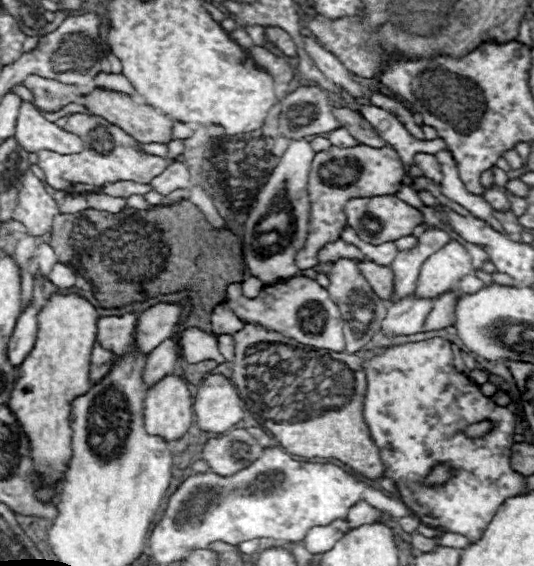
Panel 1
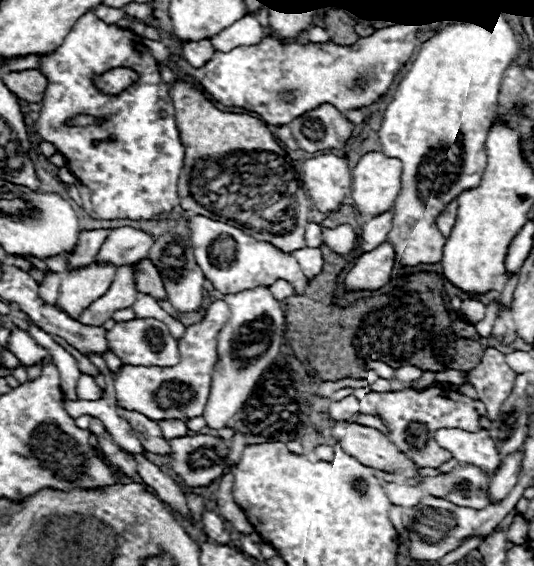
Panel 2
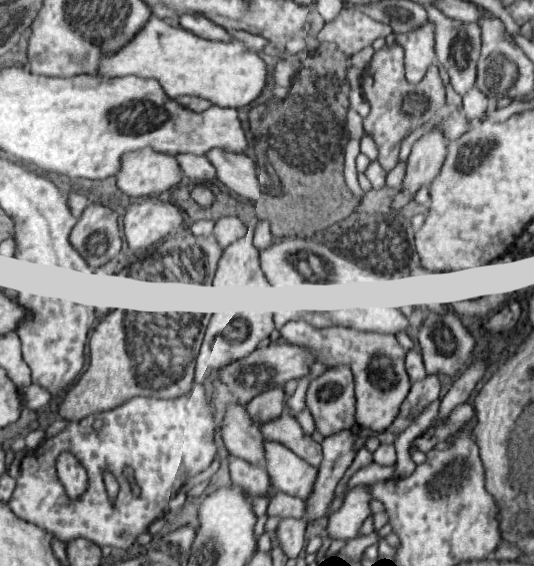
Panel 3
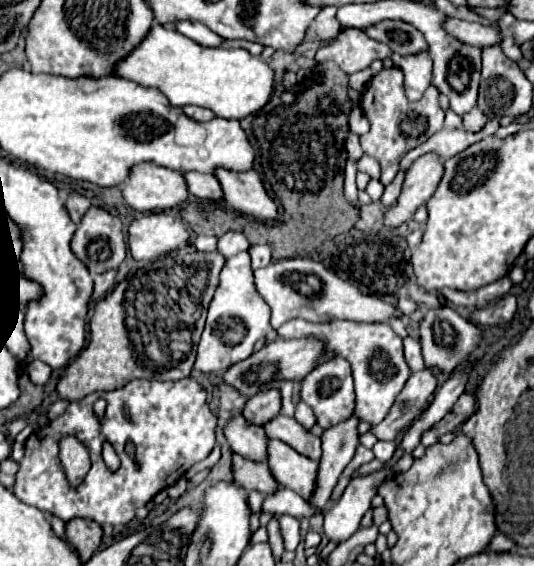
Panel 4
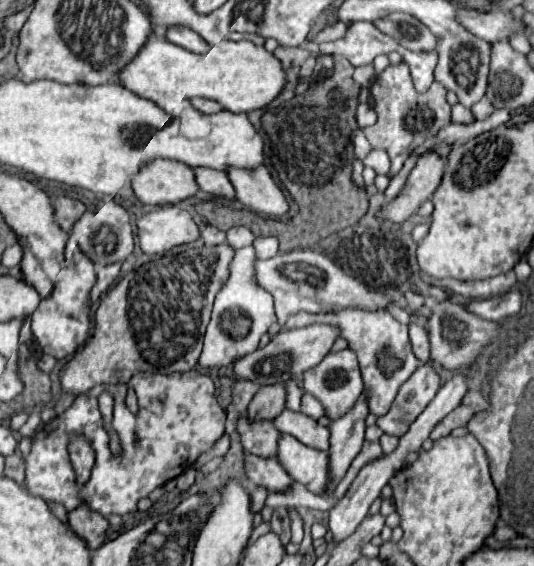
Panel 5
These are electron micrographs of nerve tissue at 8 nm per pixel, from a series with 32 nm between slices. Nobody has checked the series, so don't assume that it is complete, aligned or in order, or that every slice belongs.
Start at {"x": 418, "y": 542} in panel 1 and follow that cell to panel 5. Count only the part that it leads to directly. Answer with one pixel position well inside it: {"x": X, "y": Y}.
{"x": 6, "y": 443}

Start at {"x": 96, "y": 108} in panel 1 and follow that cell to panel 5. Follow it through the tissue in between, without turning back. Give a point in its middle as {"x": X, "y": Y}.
{"x": 427, "y": 177}

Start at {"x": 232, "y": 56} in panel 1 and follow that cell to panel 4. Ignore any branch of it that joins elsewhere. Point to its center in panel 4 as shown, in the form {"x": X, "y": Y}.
{"x": 495, "y": 196}

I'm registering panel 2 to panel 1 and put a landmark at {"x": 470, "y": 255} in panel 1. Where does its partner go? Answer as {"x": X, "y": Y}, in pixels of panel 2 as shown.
{"x": 59, "y": 295}

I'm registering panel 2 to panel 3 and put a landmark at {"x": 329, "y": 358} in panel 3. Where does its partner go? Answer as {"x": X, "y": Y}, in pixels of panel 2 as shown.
{"x": 188, "y": 345}

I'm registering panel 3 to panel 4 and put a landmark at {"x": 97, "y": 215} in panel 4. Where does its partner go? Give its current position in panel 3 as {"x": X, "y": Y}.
{"x": 95, "y": 208}

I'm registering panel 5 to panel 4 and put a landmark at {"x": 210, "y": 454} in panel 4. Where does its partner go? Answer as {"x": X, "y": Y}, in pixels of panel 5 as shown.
{"x": 216, "y": 446}

